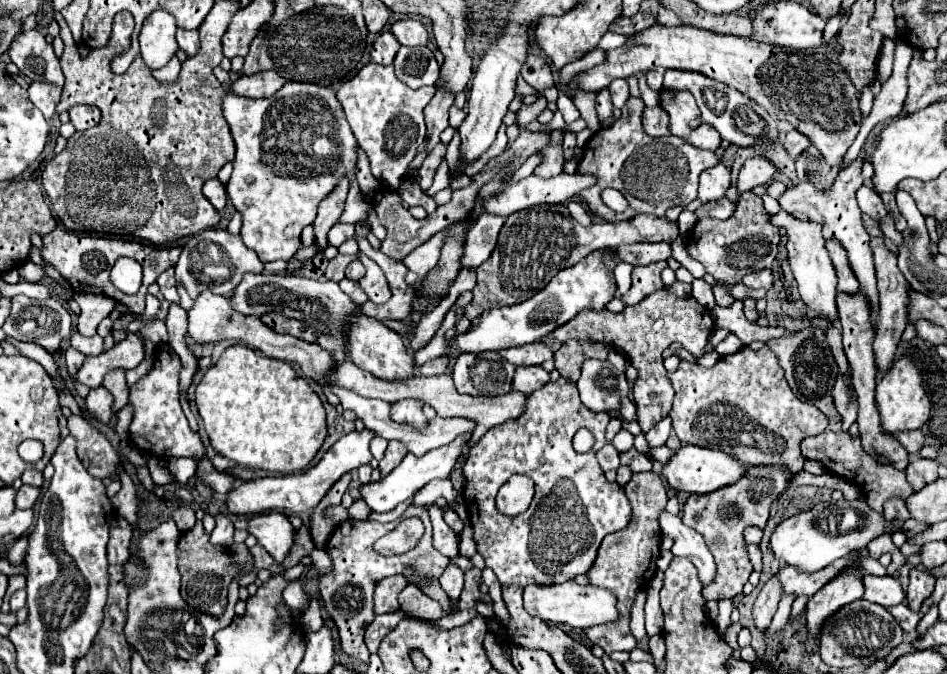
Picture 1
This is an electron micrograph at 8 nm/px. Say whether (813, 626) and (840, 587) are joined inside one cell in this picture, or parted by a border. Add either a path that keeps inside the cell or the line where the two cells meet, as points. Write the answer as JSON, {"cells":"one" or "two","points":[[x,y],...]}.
{"cells":"one","points":[[826,600]]}

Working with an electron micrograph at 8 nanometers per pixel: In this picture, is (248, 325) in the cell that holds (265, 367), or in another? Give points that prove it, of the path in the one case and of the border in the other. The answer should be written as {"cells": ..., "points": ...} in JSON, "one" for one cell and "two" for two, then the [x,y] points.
{"cells":"two","points":[[262,355],[268,356],[268,358],[283,360],[284,362],[294,365],[299,370],[300,374],[305,376],[312,383]]}

